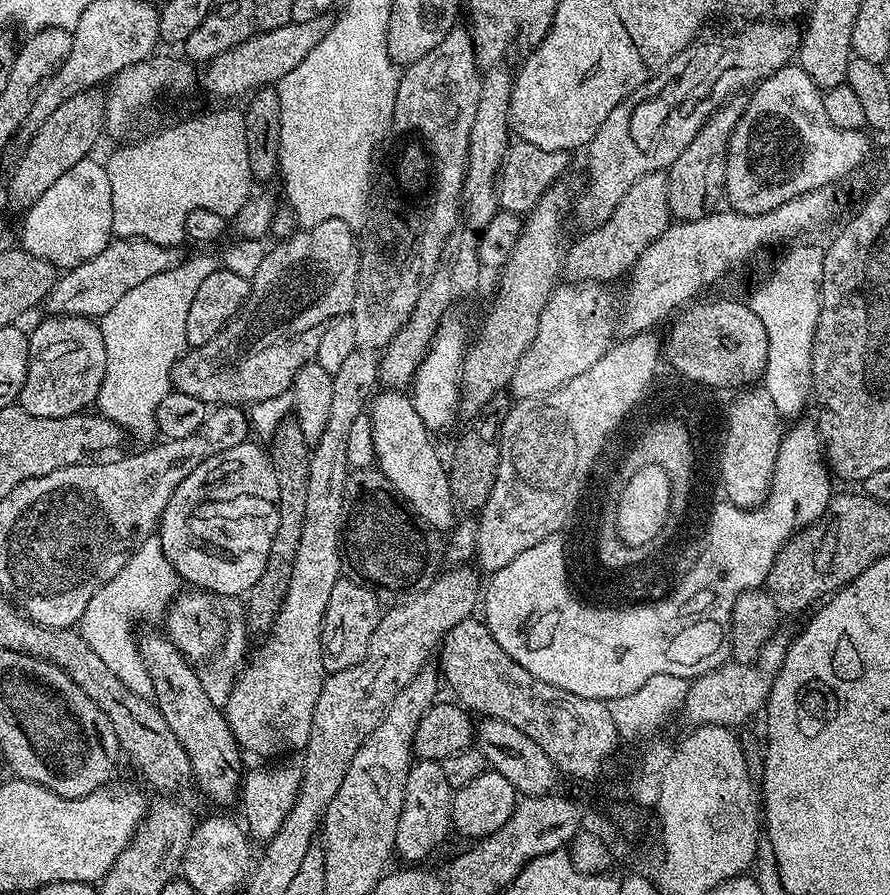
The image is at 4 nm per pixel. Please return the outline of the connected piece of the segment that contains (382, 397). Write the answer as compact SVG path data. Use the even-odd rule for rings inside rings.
M400 390L380 391L375 393L370 404L378 471L427 527L441 534L447 533L458 523L458 508L452 498L448 468L445 461L444 464L440 461L436 444L432 441L433 433L422 422L422 418L418 418L411 395Z

